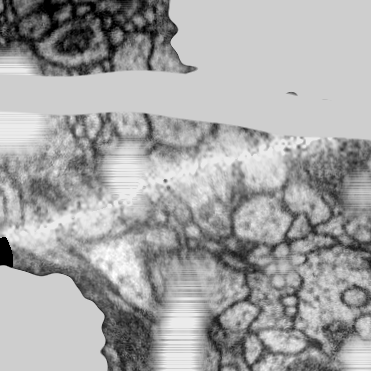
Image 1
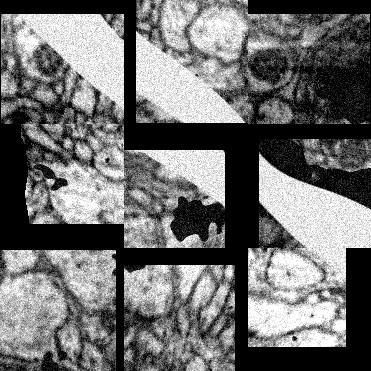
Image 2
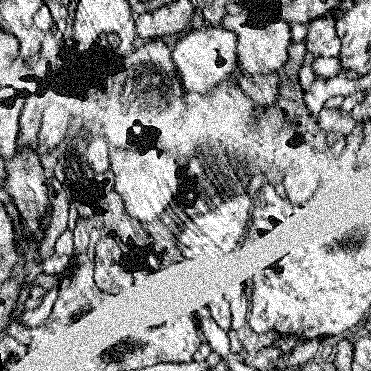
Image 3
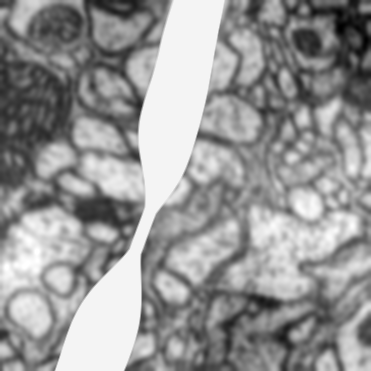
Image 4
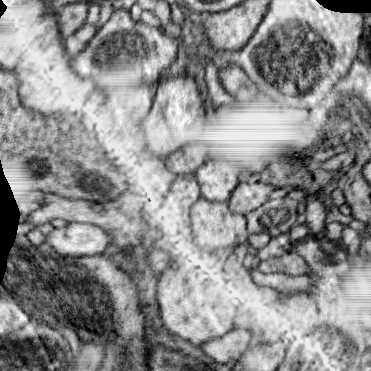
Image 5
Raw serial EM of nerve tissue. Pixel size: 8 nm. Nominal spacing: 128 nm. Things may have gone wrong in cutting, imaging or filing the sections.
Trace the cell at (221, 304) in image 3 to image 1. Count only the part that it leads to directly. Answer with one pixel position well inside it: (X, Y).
(237, 319)

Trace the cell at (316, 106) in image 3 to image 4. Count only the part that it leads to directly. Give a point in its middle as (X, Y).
(284, 82)

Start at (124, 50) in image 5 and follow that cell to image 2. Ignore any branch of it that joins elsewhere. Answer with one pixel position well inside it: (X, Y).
(43, 51)

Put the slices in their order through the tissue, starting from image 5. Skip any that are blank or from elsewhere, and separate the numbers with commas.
5, 1, 4, 2, 3

